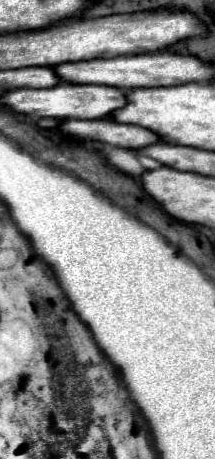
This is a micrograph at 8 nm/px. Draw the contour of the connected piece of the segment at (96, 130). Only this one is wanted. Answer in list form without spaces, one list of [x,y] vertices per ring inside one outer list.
[[[90,119],[90,121],[62,121],[58,131],[80,139],[80,141],[100,141],[124,149],[140,149],[160,141],[152,131],[138,125],[124,125],[110,119]]]

